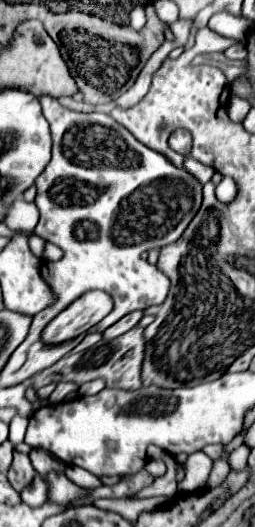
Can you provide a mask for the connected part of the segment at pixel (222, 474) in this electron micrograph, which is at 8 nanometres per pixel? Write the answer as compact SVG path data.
M218 463L214 469L212 469L212 473L210 473L210 479L208 479L208 489L210 487L220 487L220 483L224 483L224 479L228 477L228 469L230 469L230 465L228 463Z

